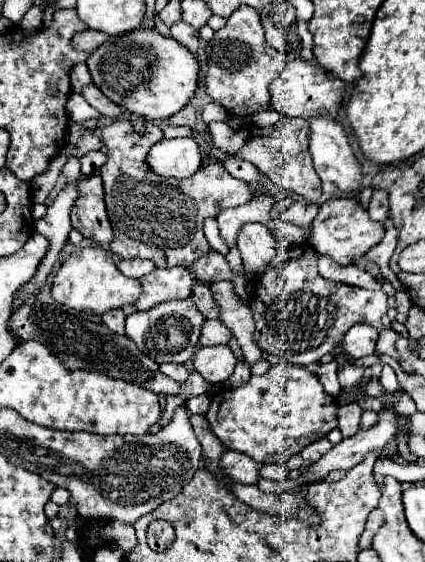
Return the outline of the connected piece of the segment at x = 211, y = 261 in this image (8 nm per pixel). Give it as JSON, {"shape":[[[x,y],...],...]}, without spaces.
{"shape":[[[213,248],[205,256],[201,256],[197,262],[193,262],[191,266],[193,266],[193,270],[197,270],[197,274],[201,274],[201,278],[205,278],[205,282],[233,280],[233,272],[231,272],[225,256]]]}

